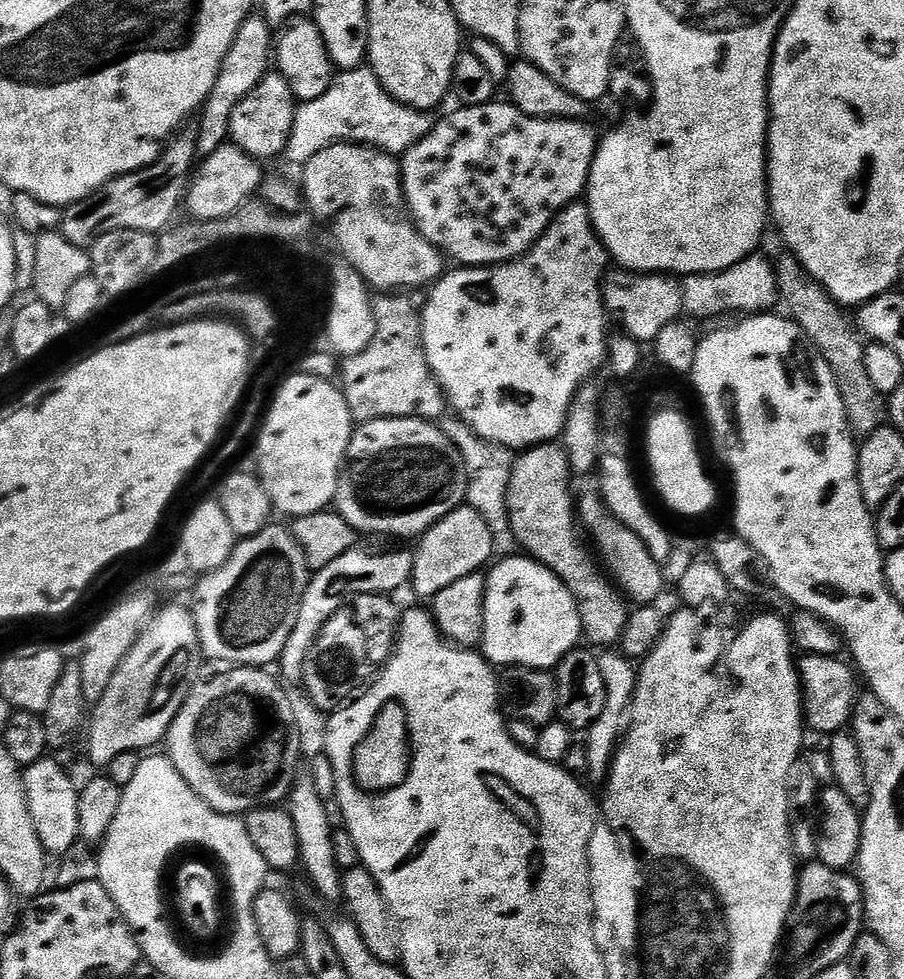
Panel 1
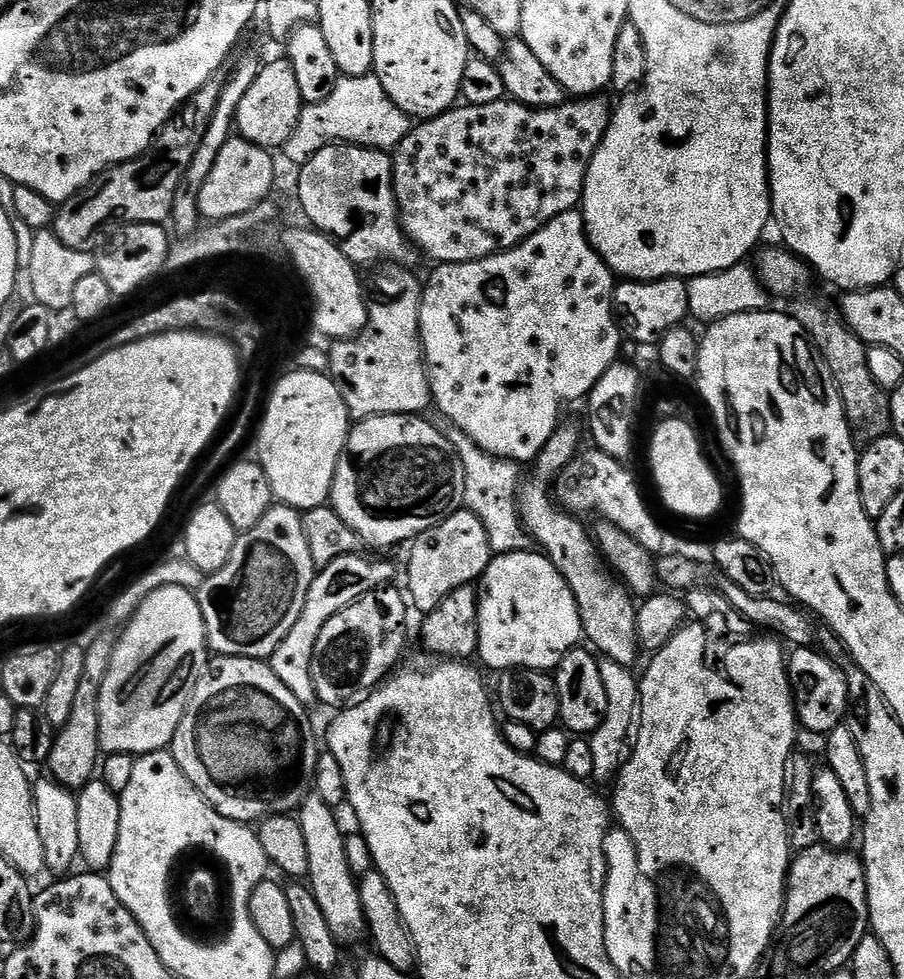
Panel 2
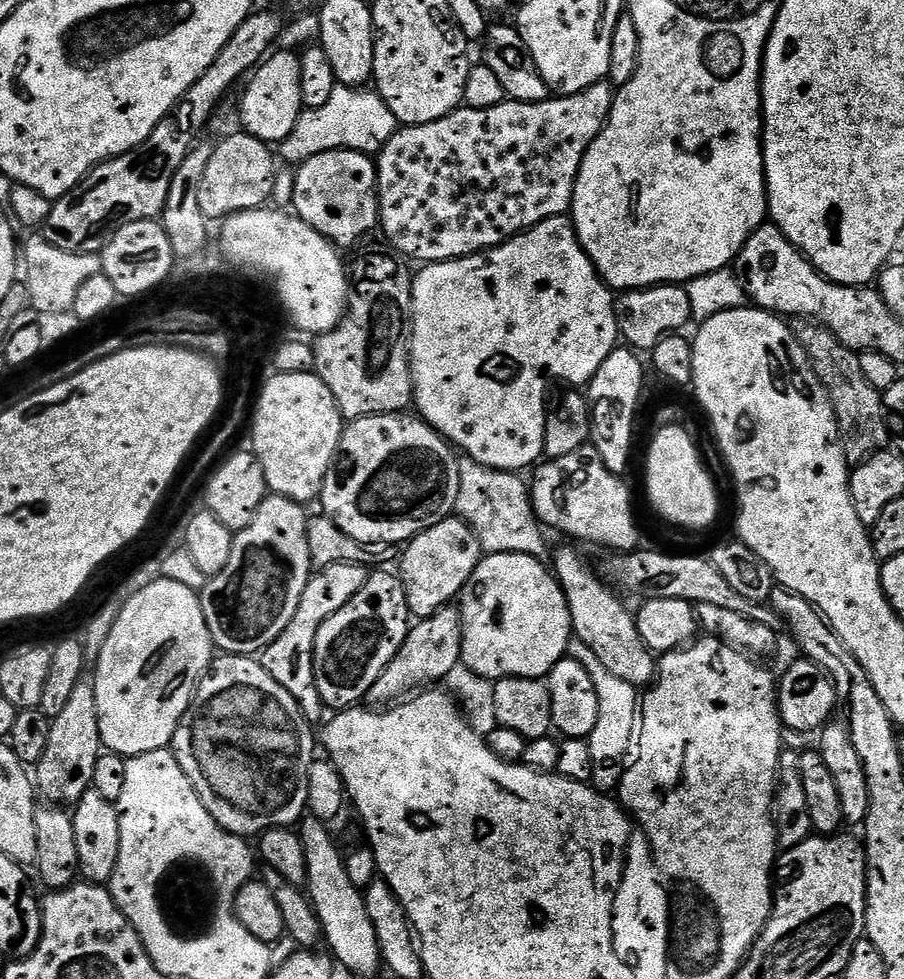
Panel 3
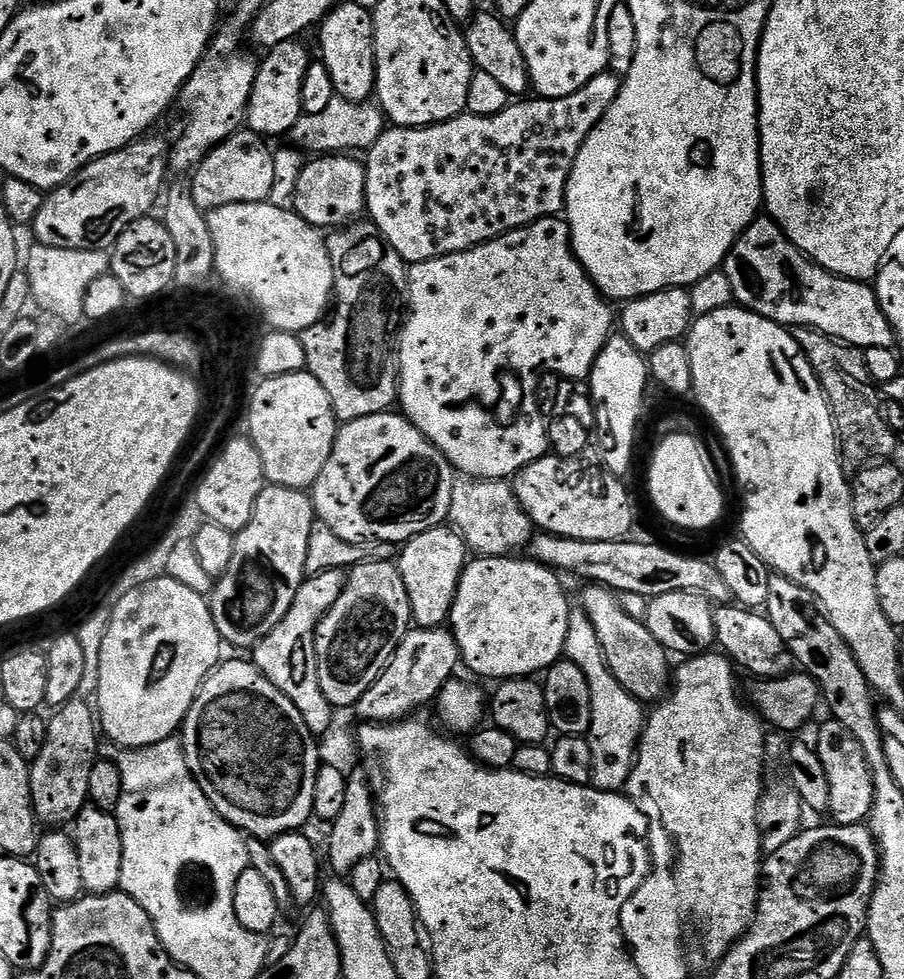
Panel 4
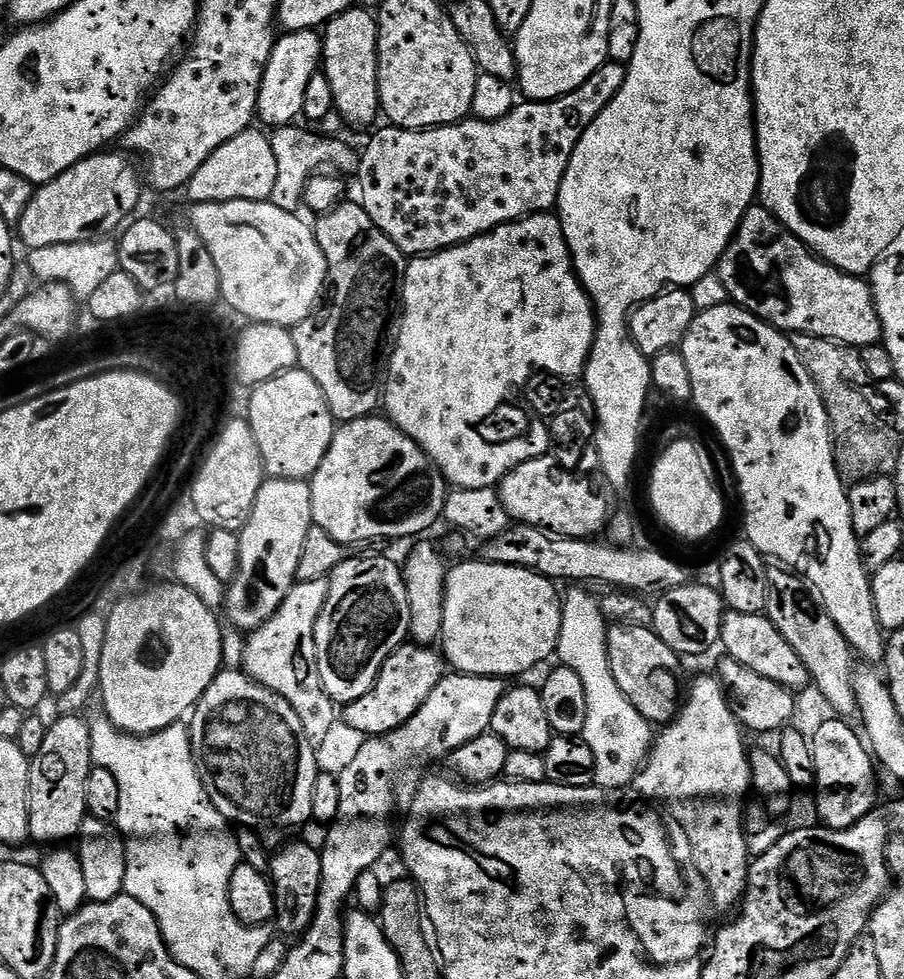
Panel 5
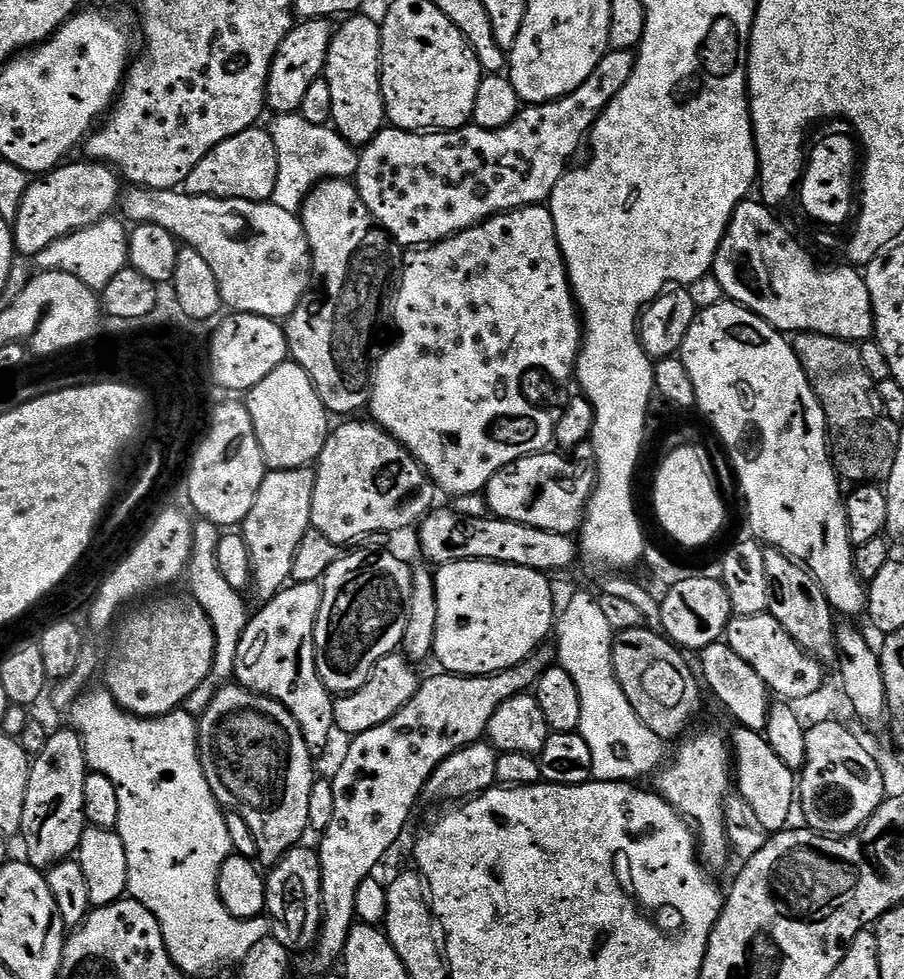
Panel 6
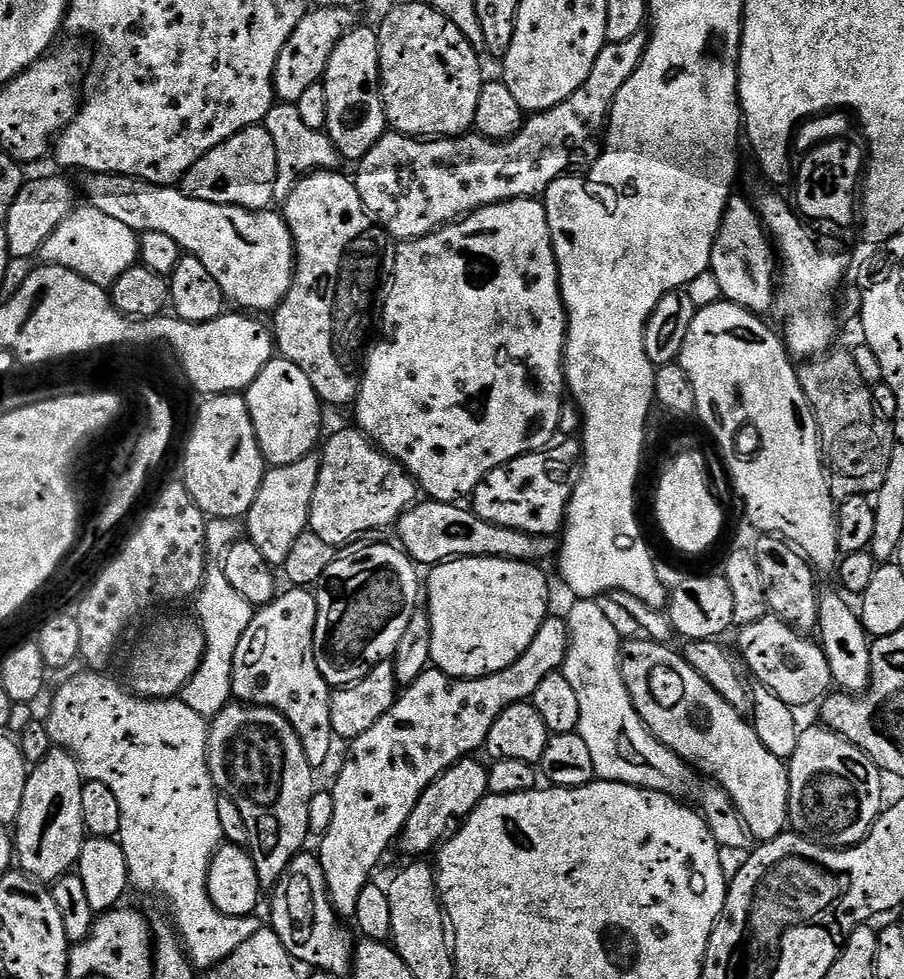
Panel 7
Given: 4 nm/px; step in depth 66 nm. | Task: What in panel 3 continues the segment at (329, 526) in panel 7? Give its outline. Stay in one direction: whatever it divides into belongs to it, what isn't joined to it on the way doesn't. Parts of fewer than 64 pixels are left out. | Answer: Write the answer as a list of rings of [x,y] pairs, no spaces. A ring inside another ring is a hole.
[[[389,414],[387,416],[367,416],[345,423],[344,432],[338,442],[336,456],[332,465],[328,467],[326,478],[322,482],[322,490],[318,497],[318,504],[321,504],[323,515],[330,517],[338,526],[338,530],[346,530],[350,538],[369,546],[391,544],[393,546],[403,545],[413,540],[422,530],[430,530],[430,526],[438,526],[438,522],[449,519],[455,513],[455,503],[458,501],[459,488],[459,462],[453,445],[449,444],[439,432],[435,432],[427,422],[421,420],[416,414]]]

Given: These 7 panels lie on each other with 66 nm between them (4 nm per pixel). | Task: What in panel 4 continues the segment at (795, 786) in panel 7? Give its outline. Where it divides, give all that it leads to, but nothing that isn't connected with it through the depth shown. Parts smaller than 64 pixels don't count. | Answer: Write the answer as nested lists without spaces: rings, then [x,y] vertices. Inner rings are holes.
[[[829,719],[829,724],[820,728],[820,733],[814,739],[816,753],[820,755],[822,766],[826,770],[826,782],[830,784],[830,802],[828,812],[837,824],[864,824],[872,814],[872,769],[864,757],[864,751],[859,742],[836,719]]]

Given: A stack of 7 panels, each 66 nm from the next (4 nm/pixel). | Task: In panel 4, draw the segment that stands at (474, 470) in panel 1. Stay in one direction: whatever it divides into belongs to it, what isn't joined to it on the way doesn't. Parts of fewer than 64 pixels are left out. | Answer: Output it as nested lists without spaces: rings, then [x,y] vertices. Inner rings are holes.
[[[472,477],[457,479],[448,511],[449,523],[464,537],[469,549],[480,556],[503,556],[514,549],[525,547],[534,535],[532,520],[522,510],[511,483],[505,480],[475,480]]]

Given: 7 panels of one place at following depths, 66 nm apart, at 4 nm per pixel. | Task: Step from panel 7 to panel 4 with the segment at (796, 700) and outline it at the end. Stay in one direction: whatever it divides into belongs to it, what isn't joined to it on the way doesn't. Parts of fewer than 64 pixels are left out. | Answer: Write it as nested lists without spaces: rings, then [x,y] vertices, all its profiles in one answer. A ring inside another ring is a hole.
[[[729,602],[715,609],[713,628],[716,631],[715,643],[719,651],[727,656],[733,665],[744,664],[745,670],[753,672],[756,678],[774,680],[777,676],[786,676],[793,671],[794,659],[791,650],[763,611]]]

